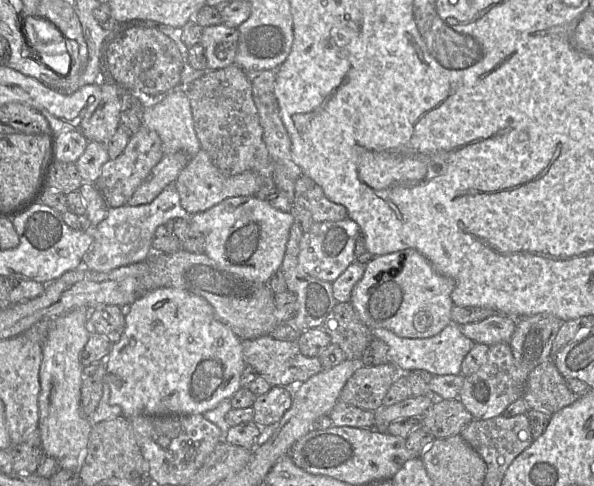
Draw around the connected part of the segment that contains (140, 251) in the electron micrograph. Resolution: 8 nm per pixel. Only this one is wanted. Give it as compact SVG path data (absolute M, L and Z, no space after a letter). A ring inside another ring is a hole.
M174 183L168 185L151 203L138 206L124 205L109 208L107 217L94 227L93 242L82 257L82 264L89 270L109 272L116 268L145 261L152 253L152 240L156 229L169 220L182 218L190 220L188 213L180 203L180 196Z

